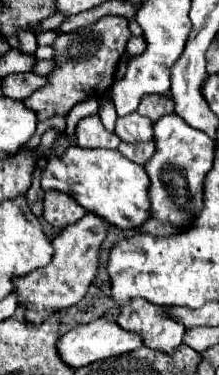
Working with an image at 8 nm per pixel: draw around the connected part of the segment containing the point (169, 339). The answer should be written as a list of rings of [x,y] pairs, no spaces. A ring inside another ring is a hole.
[[[133,299],[133,303],[121,307],[117,325],[125,331],[141,335],[145,347],[161,353],[173,353],[181,345],[185,327],[165,319],[163,311],[165,307],[153,307],[143,299]]]

